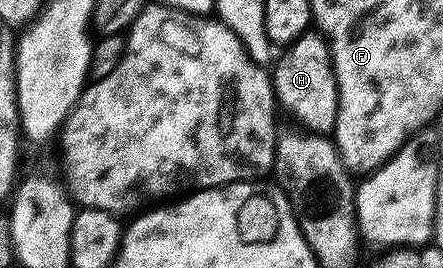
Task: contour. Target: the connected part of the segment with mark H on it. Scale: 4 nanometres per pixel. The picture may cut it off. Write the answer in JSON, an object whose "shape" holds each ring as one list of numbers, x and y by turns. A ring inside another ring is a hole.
{"shape":[[305,33,287,48,284,56,277,58,274,63,276,72,271,72,272,89,276,92,276,102,284,107,301,123,301,128,312,133,328,133,336,125,336,78,332,73,332,58,328,54,328,46,323,36,318,33]]}

